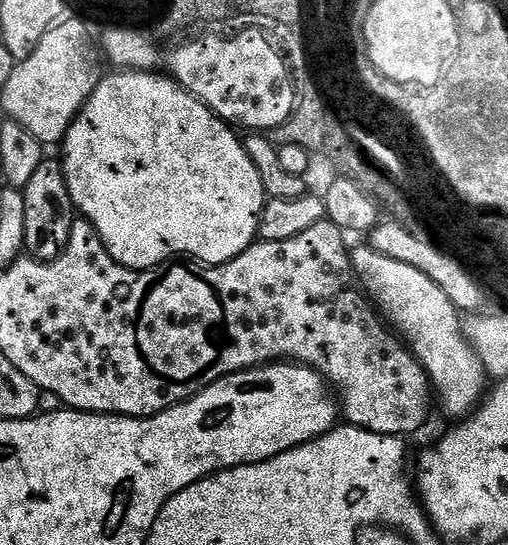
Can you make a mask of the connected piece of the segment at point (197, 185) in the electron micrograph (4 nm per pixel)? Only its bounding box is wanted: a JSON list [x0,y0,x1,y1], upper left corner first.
[61,71,269,269]

